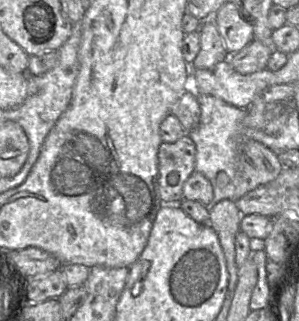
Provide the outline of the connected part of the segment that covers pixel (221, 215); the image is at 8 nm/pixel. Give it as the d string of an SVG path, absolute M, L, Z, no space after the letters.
M223 199L209 211L209 225L218 235L228 270L228 292L234 292L238 282L238 267L235 261L235 237L240 231L242 214L235 202Z

